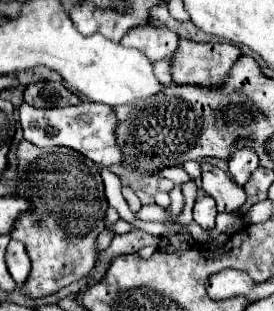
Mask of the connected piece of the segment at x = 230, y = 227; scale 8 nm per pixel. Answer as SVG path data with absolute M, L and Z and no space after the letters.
M218 215L214 233L232 235L232 233L236 233L242 227L244 227L244 215Z

